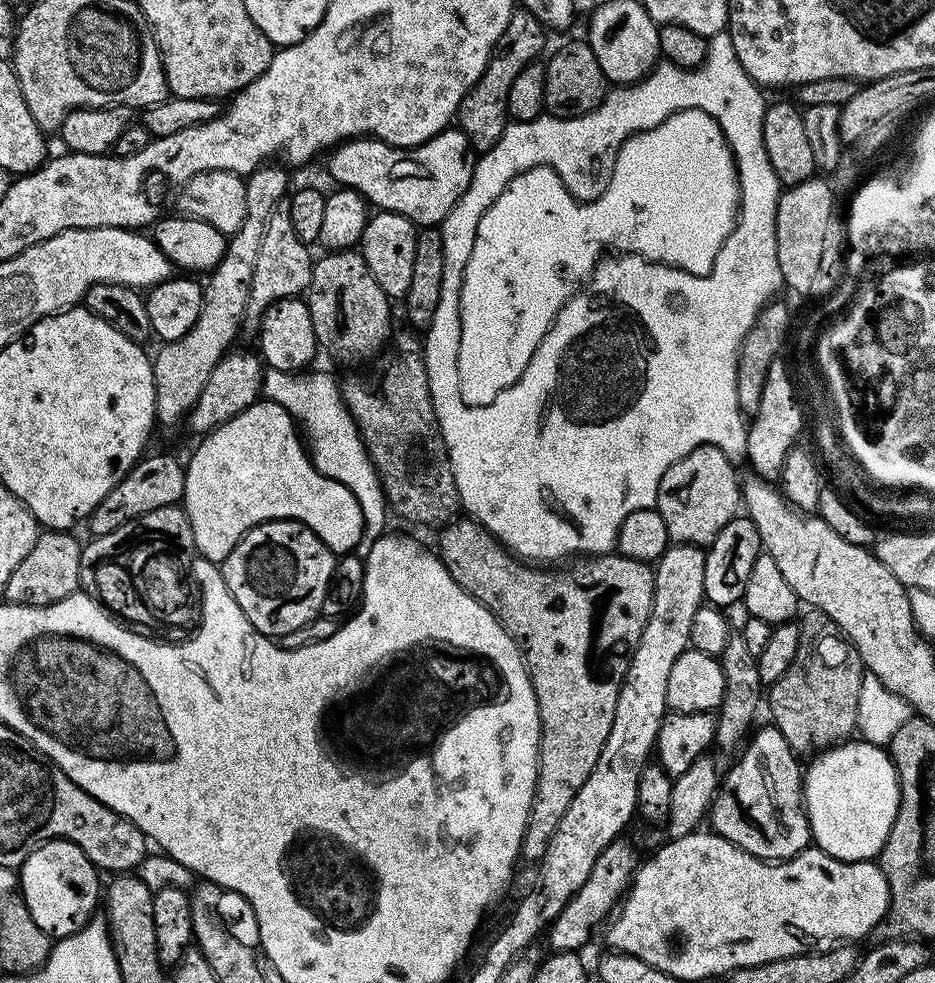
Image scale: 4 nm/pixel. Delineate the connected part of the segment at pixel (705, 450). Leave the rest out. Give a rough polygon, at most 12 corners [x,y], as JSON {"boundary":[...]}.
{"boundary":[[703,444],[662,474],[672,544],[712,544],[741,511],[733,457]]}

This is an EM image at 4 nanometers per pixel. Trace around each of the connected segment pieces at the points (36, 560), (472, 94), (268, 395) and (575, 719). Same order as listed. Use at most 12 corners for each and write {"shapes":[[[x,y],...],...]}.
{"shapes":[[[44,530],[3,599],[50,606],[81,591],[81,541]],[[510,14],[456,112],[477,153],[510,122],[510,85],[541,59],[544,24]],[[268,368],[262,396],[302,422],[317,470],[358,498],[359,551],[390,517],[330,373]],[[471,518],[449,574],[524,654],[540,761],[520,855],[543,861],[614,726],[651,563],[565,572]]]}

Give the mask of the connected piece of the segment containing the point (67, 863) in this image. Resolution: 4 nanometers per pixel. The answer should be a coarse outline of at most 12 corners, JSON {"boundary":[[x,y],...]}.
{"boundary":[[69,840],[18,869],[30,918],[61,940],[93,919],[101,873]]}

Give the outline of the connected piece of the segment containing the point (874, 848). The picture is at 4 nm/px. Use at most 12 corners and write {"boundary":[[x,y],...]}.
{"boundary":[[852,738],[802,776],[815,847],[879,857],[900,780],[879,744]]}

